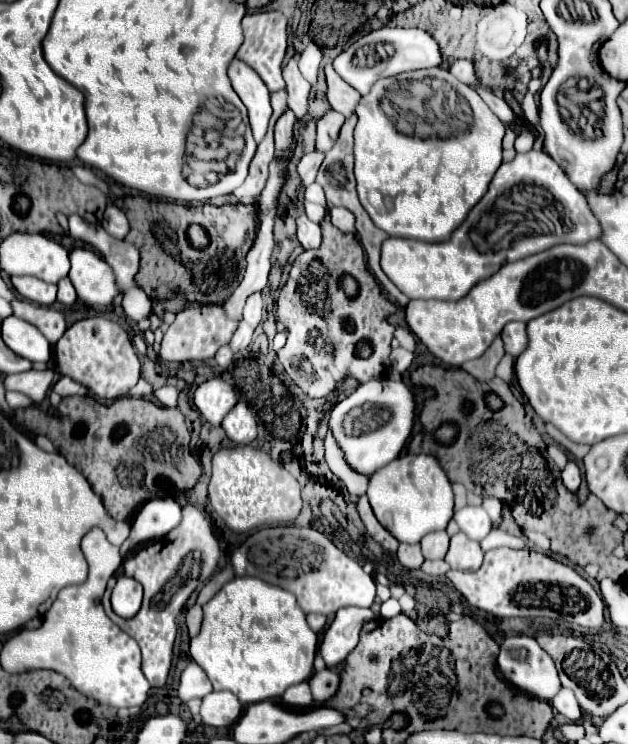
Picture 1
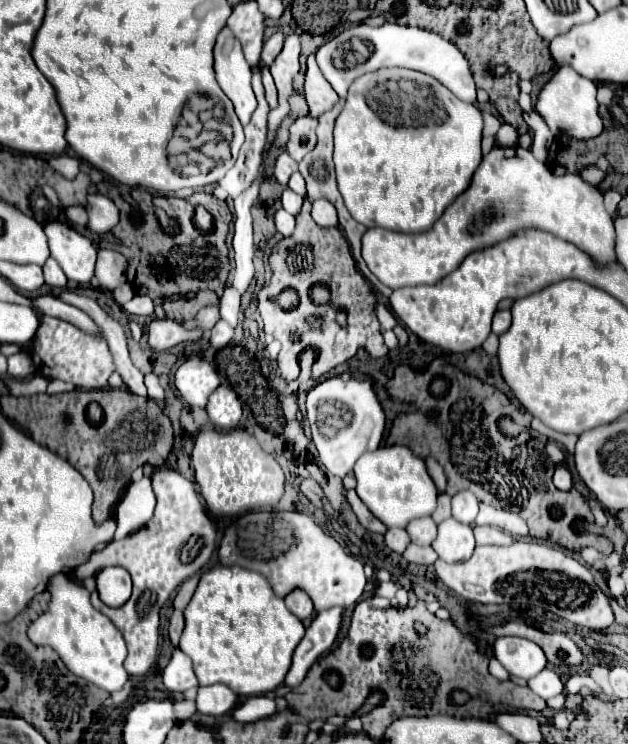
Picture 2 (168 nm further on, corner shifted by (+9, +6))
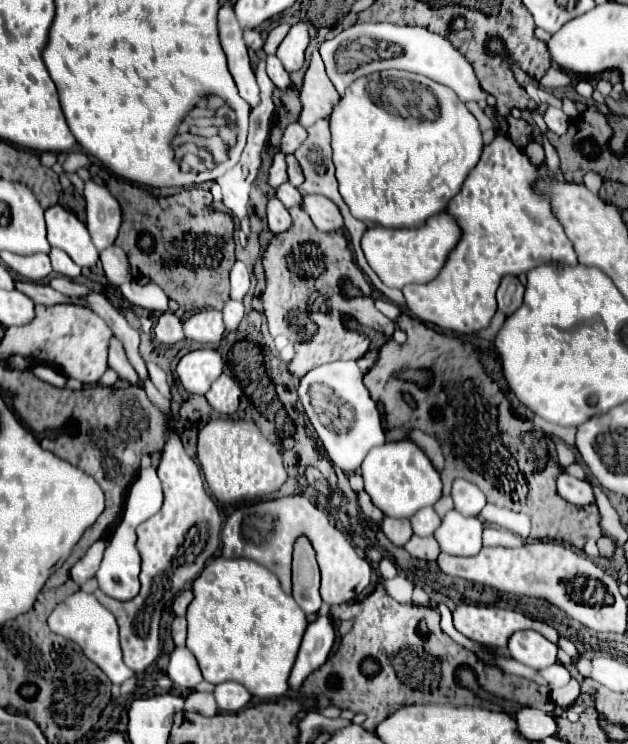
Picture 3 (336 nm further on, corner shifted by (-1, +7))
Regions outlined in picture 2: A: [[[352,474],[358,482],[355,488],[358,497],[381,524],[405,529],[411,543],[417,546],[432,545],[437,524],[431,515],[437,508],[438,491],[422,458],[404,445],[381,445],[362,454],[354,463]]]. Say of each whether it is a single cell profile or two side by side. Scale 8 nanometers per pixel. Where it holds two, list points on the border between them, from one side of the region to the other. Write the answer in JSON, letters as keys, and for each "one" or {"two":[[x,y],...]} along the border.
{"A":{"two":[[430,516],[416,517],[405,528]]}}

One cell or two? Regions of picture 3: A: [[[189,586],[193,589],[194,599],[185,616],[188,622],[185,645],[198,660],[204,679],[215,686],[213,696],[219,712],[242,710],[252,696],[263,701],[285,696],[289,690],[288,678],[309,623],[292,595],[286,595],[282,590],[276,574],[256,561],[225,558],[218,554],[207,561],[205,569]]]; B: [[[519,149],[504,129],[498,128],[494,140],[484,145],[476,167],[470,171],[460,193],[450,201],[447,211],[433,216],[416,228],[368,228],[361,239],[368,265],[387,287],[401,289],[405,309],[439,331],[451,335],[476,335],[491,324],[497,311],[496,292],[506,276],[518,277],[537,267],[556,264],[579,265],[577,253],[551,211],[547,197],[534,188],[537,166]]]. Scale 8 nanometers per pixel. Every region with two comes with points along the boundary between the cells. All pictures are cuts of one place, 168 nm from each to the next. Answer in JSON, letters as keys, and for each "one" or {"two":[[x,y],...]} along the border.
{"A":{"two":[[215,686],[219,682],[236,680],[251,696]]},"B":{"two":[[446,211],[460,224],[461,238],[433,279],[423,283],[406,284],[401,289]]}}

